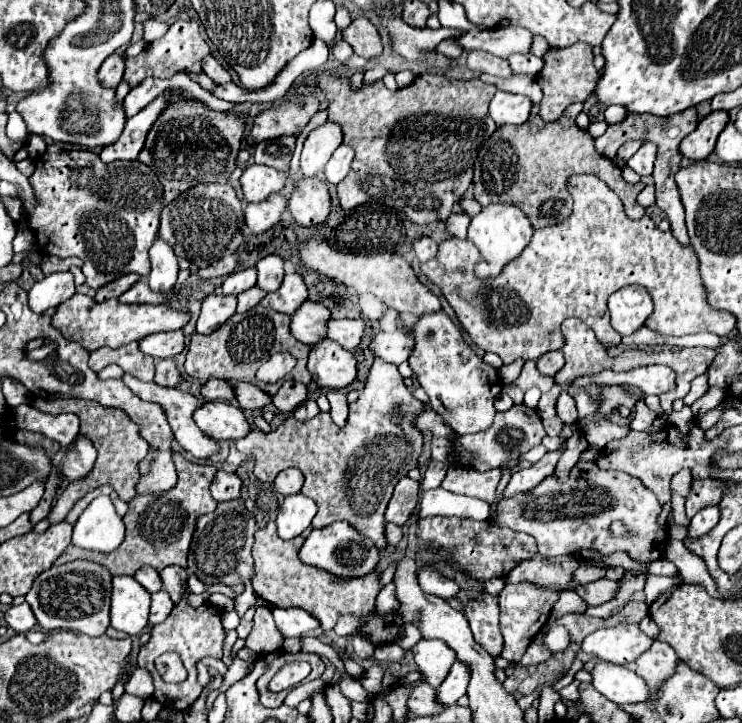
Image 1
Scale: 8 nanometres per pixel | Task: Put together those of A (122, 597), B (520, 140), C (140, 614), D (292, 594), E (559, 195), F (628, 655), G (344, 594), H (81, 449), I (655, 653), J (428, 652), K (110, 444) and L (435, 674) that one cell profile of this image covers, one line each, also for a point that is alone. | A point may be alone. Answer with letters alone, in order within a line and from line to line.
A C
B E
D G
F
H
I
J L
K

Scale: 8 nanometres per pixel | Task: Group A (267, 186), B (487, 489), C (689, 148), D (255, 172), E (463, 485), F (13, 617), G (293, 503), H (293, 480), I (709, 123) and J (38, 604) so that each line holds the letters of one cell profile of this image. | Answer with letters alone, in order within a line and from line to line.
A D
B E
C I
F
G
H
J

